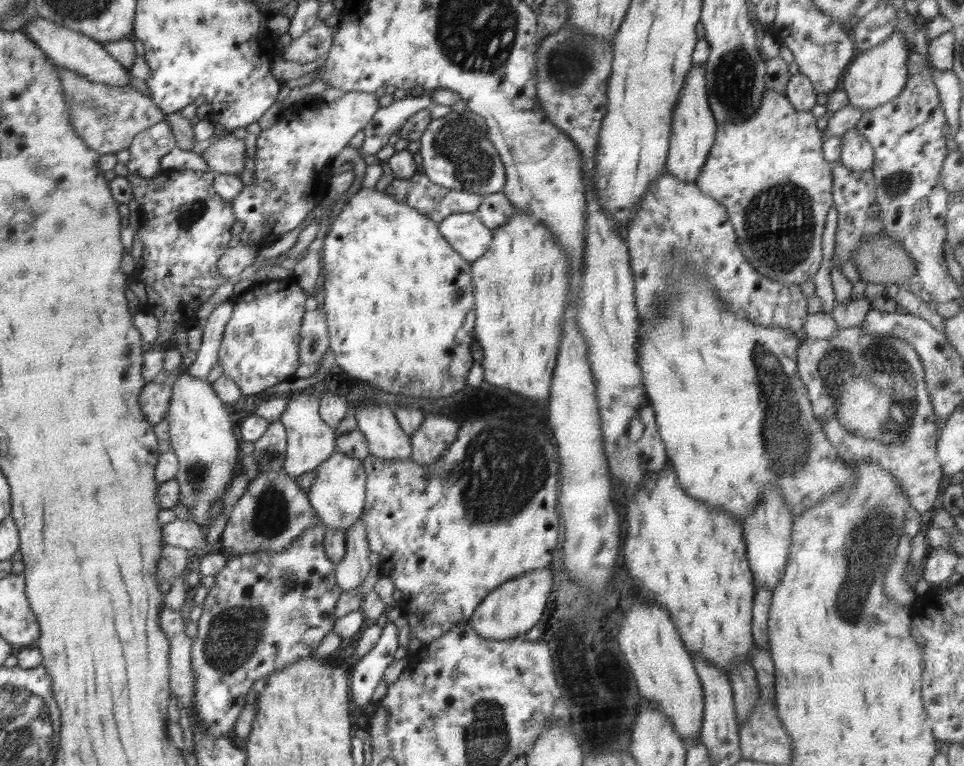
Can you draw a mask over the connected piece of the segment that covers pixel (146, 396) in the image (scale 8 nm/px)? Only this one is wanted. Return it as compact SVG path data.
M166 382L146 384L139 401L150 425L159 424L166 417L171 394L172 386Z

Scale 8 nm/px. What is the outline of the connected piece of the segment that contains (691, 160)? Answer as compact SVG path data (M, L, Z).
M692 65L686 73L682 91L678 97L678 103L674 107L672 133L670 133L670 146L666 161L666 169L680 181L696 182L696 177L702 171L706 157L714 145L717 124L706 91L705 65Z

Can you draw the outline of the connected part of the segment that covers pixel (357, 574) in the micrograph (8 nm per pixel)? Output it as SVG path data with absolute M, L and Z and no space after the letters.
M362 516L356 519L356 523L345 534L346 552L336 565L335 581L341 591L350 591L366 579L371 569L368 559L370 547L368 547L366 525Z

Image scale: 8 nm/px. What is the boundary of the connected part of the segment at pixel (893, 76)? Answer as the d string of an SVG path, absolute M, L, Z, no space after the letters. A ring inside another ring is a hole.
M894 31L888 36L886 42L880 43L856 56L852 64L846 70L846 76L842 80L842 88L848 95L850 105L862 108L866 112L872 110L895 96L898 96L908 80L908 41L904 33Z

